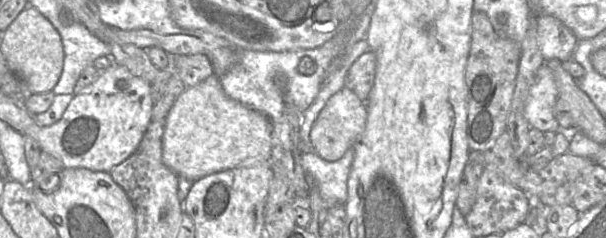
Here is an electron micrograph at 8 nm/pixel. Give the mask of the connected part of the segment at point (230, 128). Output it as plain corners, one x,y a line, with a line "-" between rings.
217,75
187,87
165,121
162,161
180,178
196,181
223,170
267,163
271,156
272,124
262,113
229,97

